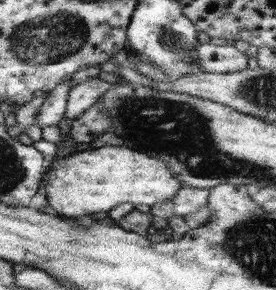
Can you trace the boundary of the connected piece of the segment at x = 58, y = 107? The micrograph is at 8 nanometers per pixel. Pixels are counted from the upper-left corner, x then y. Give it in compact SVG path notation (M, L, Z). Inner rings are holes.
M72 76L66 78L47 94L45 102L39 107L36 123L42 129L56 127L64 118L67 108L68 92L71 90Z

